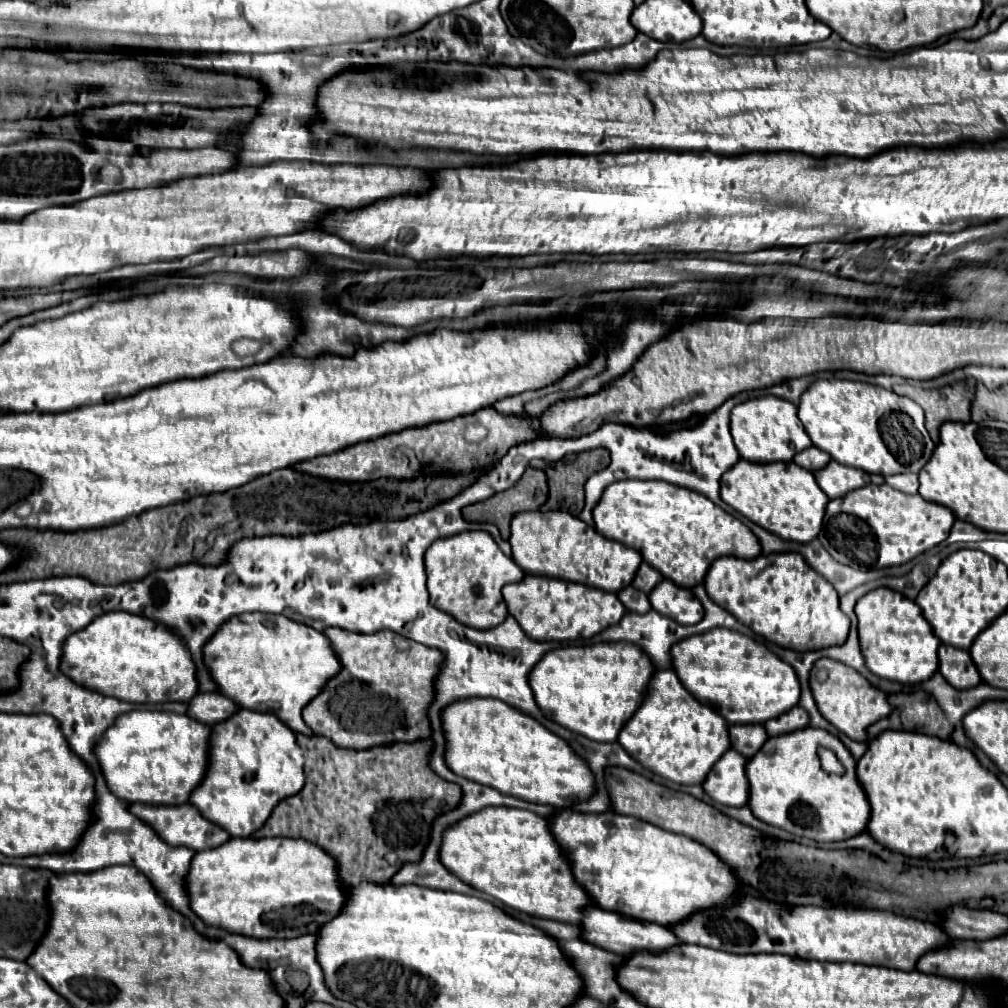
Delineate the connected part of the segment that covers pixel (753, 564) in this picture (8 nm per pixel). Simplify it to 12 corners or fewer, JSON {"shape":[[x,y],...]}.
{"shape":[[799,553],[719,557],[707,595],[793,651],[847,639],[837,591]]}

